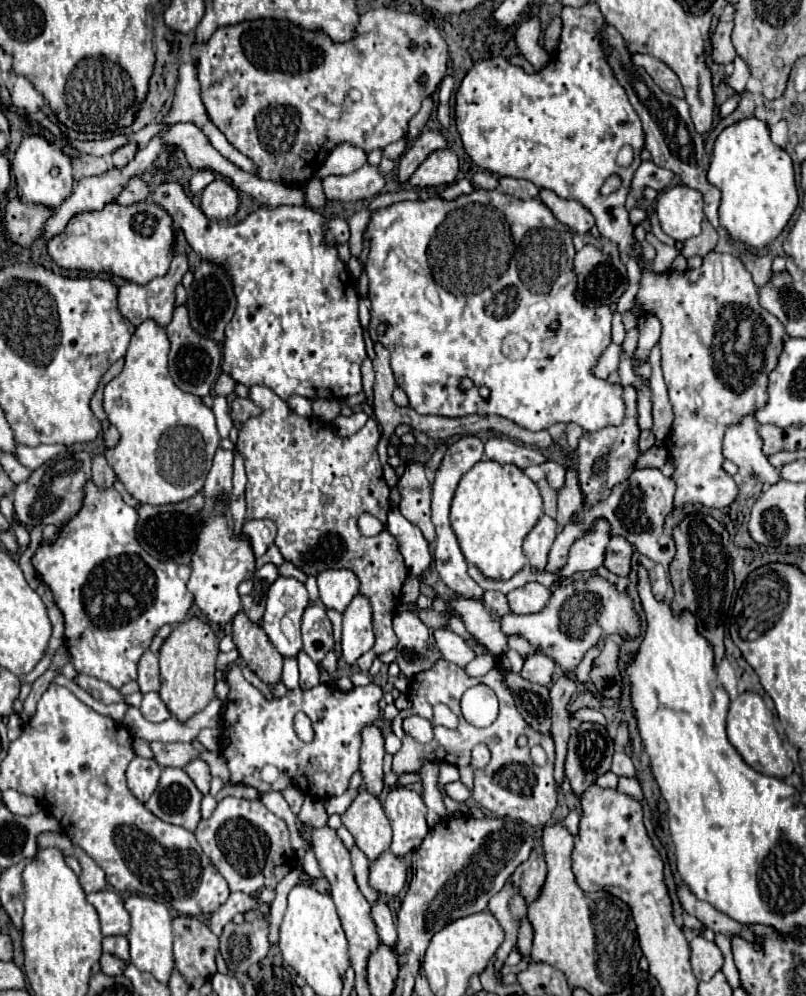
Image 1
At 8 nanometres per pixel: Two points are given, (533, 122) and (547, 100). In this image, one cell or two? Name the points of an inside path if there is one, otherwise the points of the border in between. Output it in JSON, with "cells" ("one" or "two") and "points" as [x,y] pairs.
{"cells":"one","points":[[536,111]]}

